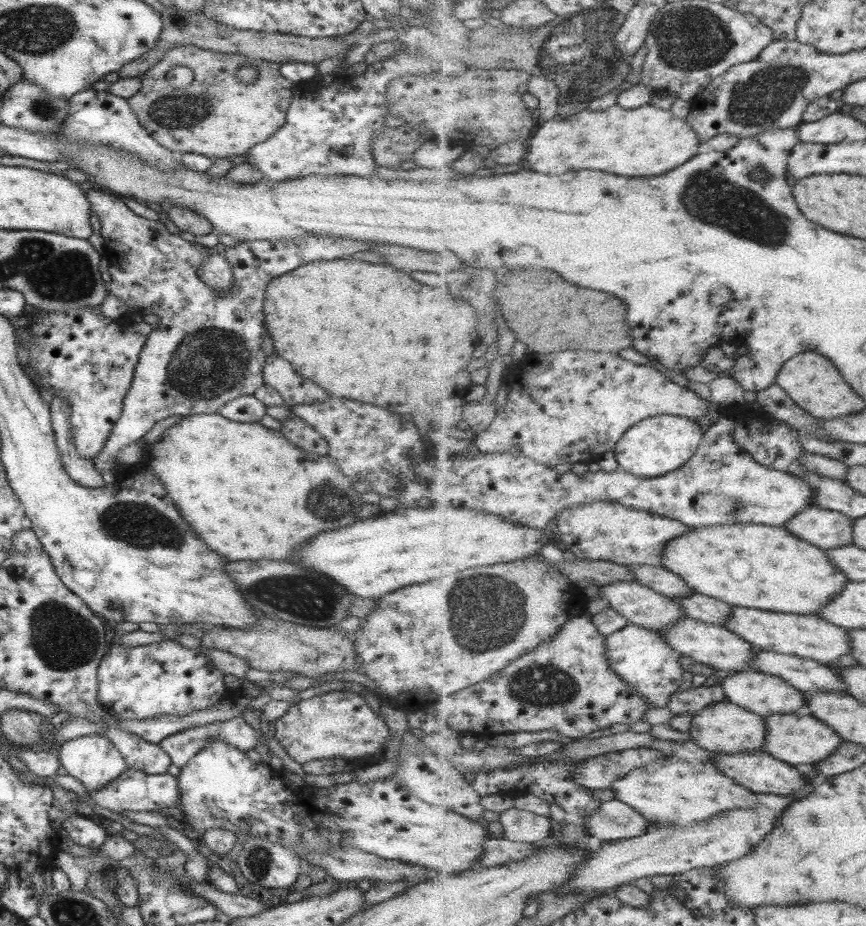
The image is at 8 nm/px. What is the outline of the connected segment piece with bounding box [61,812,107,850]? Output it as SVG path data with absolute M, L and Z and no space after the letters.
M77 812L64 818L61 827L67 831L70 841L93 850L97 850L107 836L95 822Z

